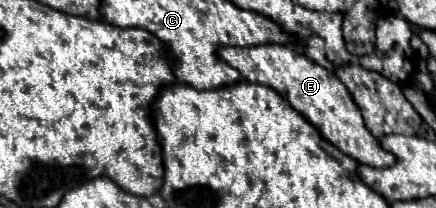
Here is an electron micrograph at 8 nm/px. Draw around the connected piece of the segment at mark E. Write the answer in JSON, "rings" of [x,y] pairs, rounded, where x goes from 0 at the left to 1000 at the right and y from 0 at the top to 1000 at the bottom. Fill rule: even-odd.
{"rings":[[[663,216],[507,226],[502,264],[511,293],[539,322],[562,389],[612,409],[644,447],[644,466],[654,466],[672,524],[681,524],[750,678],[773,697],[791,745],[851,803],[901,803],[911,784],[911,755],[883,726],[842,620],[828,524],[814,505],[800,428],[768,351],[718,303],[704,264],[677,245]]]}

